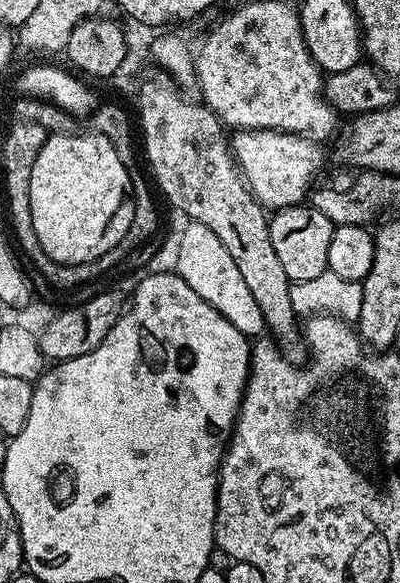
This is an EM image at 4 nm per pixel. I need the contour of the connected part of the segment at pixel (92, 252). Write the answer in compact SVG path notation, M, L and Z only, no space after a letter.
M48 134L37 161L33 161L33 173L27 178L29 205L33 217L33 229L41 249L53 261L65 267L82 267L102 260L129 233L133 220L134 197L132 195L128 164L117 157L117 149L103 135Z

